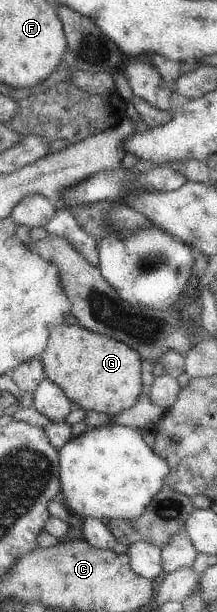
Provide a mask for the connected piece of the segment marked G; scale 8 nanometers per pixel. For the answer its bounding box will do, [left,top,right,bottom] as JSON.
[39,323,142,416]

